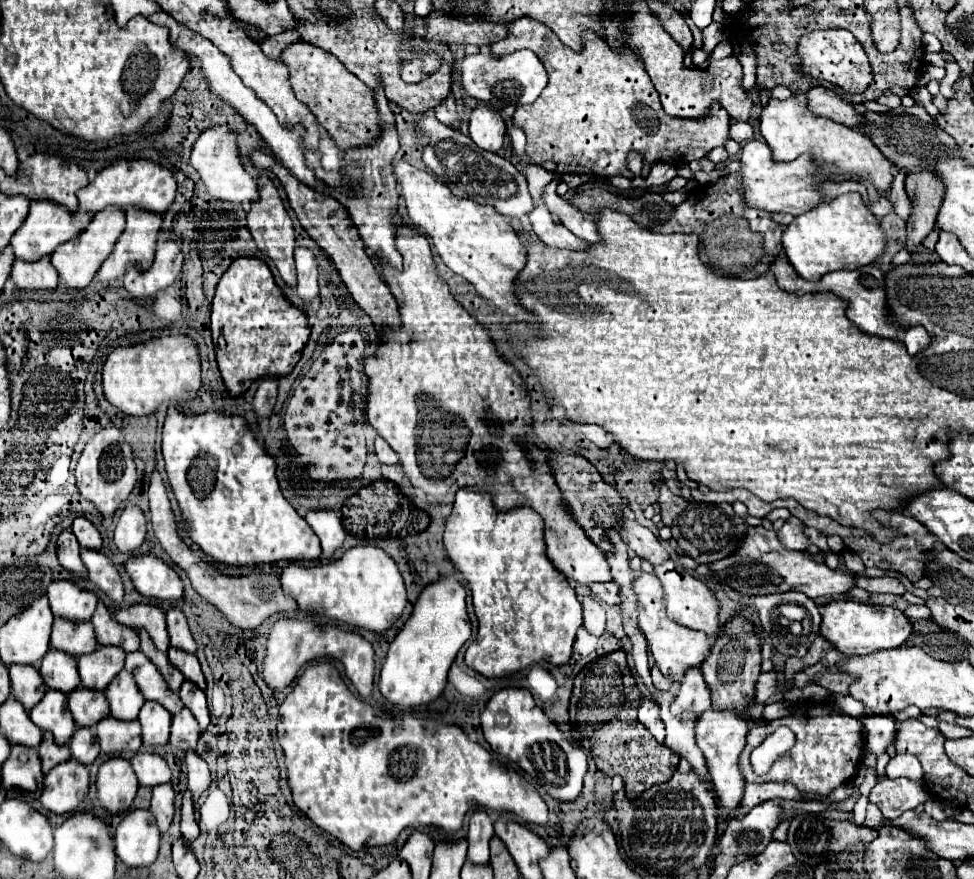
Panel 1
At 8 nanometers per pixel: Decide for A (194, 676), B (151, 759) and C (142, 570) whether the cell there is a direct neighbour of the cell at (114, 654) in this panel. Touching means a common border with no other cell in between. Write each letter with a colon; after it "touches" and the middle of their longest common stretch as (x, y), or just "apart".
A: apart
B: apart
C: apart

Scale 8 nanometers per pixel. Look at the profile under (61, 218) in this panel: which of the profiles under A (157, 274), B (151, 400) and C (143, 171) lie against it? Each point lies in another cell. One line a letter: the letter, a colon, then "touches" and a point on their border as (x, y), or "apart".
A: apart
B: apart
C: touches (85, 213)

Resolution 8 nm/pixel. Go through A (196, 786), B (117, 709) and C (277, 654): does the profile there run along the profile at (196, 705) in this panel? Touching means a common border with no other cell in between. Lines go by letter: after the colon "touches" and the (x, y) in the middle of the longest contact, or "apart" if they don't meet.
A: apart
B: apart
C: apart

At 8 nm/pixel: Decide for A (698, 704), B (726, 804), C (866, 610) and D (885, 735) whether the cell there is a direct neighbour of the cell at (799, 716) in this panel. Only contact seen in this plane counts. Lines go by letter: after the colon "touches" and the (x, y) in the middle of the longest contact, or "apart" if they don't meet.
A: apart
B: touches (740, 754)
C: apart
D: touches (863, 734)

